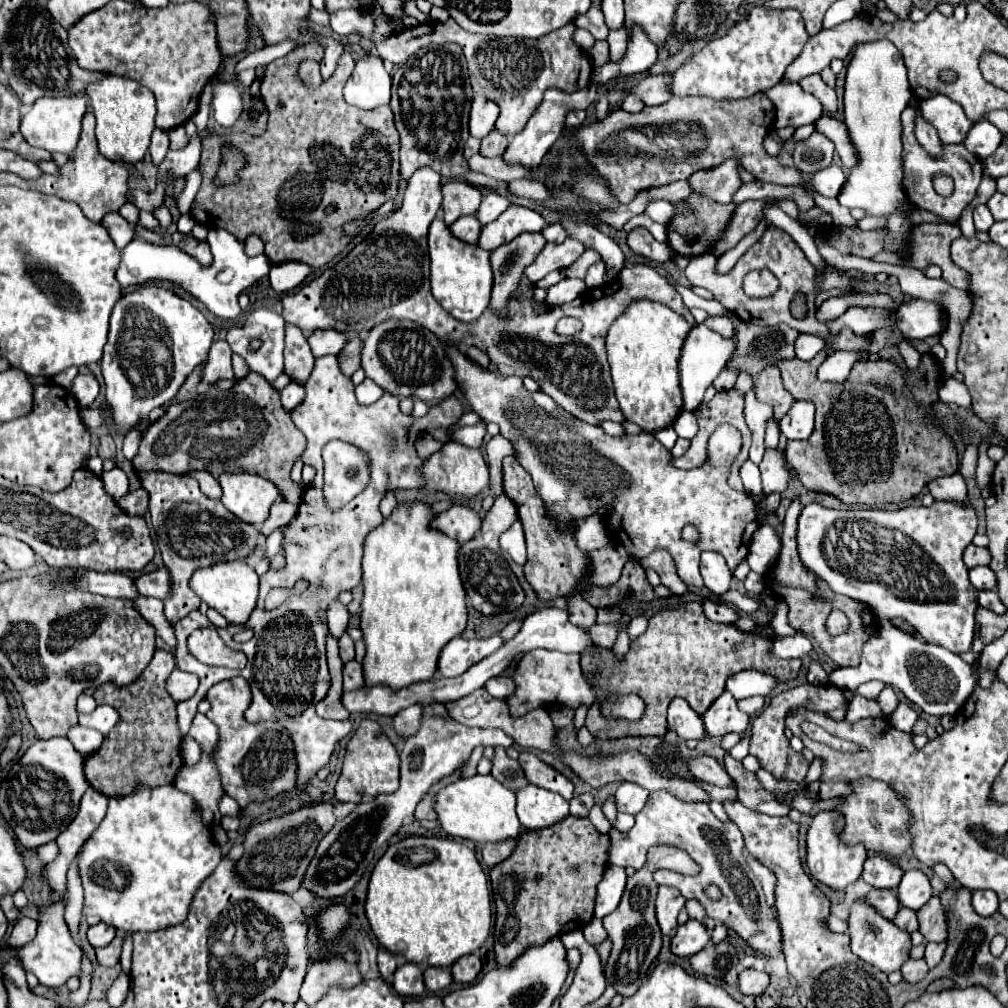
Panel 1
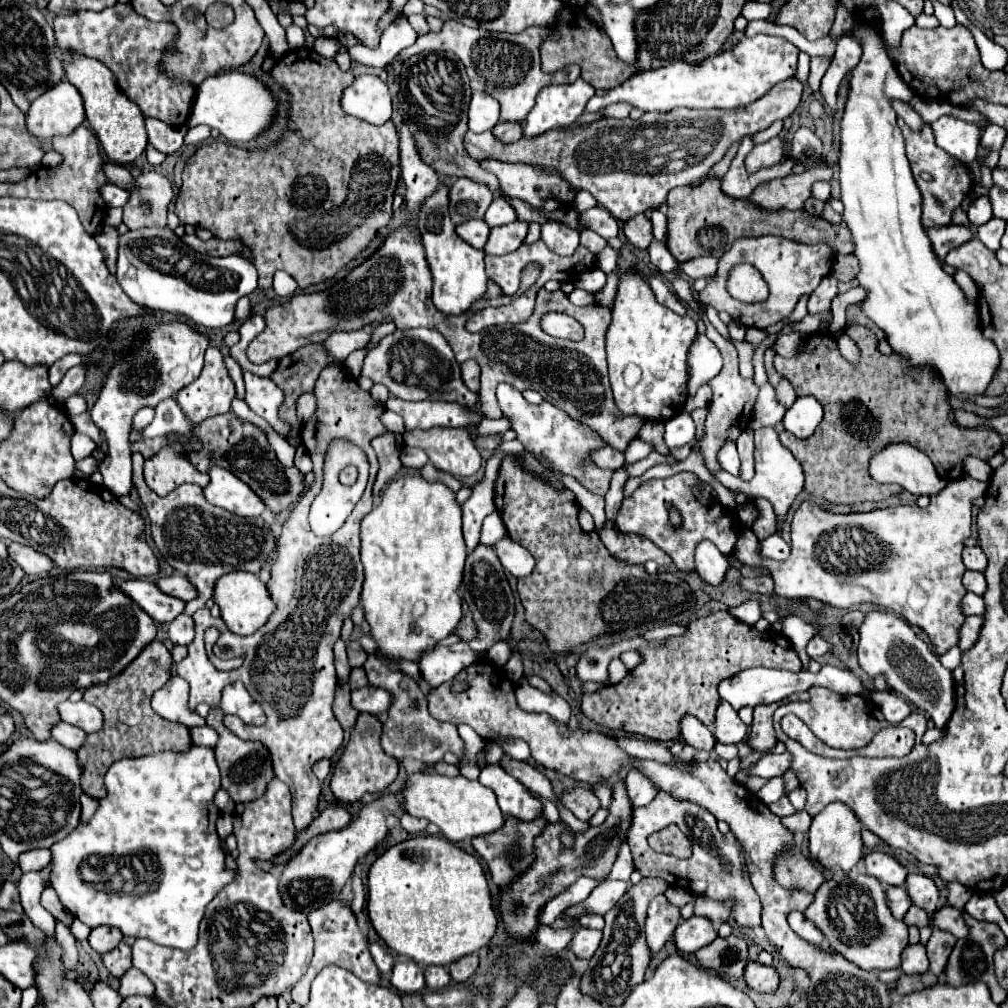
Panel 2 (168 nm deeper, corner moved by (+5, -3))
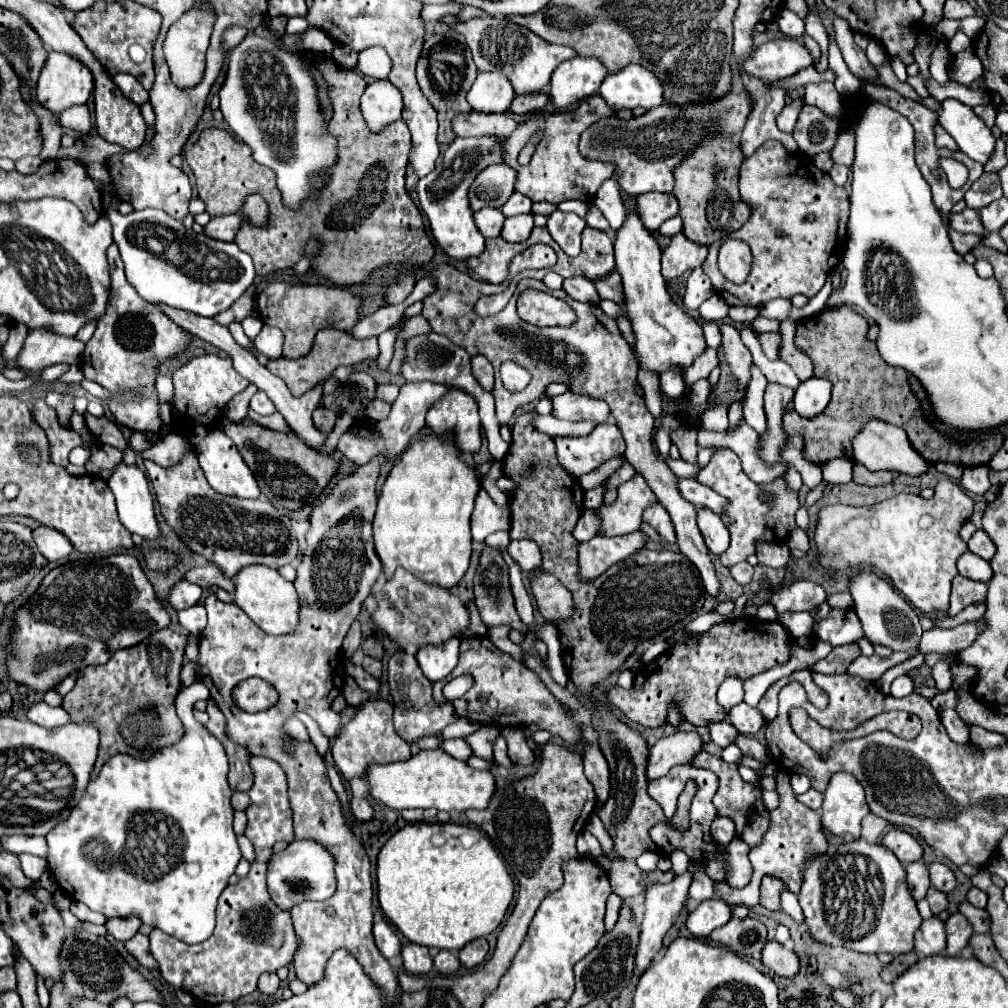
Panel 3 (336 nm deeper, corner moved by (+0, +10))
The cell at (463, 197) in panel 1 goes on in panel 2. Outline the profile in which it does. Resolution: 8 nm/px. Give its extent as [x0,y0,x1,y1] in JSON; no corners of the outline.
[449,177,493,225]

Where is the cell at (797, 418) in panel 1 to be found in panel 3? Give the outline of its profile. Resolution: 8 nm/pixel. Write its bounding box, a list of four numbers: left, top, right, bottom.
[794,376,832,418]

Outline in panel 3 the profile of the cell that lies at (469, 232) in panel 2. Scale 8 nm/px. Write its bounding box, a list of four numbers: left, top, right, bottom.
[474,208,504,238]

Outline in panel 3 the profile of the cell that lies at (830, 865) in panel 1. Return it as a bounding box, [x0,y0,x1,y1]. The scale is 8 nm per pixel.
[822,772,870,838]

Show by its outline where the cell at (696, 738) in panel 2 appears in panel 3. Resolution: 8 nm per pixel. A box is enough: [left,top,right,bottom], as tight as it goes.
[706,720,736,748]

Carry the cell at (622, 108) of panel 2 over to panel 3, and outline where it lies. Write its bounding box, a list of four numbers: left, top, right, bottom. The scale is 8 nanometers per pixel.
[504,94,632,204]

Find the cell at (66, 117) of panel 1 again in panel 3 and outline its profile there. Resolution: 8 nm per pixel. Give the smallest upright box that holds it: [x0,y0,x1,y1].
[36,52,92,114]

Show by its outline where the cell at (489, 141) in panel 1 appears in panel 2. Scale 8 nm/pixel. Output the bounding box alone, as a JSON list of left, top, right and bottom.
[493,121,521,141]

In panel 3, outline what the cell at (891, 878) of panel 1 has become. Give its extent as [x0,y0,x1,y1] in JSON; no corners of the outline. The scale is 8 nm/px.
[880,830,922,864]

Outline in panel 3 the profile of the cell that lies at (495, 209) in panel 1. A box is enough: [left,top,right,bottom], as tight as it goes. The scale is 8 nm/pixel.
[500,192,532,216]

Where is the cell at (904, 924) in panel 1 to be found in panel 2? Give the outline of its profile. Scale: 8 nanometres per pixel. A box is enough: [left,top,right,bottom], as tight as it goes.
[903,905,931,927]

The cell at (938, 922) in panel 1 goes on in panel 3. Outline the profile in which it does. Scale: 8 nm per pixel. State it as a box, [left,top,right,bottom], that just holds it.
[958,900,990,932]

